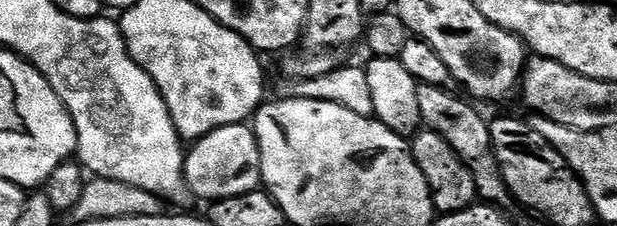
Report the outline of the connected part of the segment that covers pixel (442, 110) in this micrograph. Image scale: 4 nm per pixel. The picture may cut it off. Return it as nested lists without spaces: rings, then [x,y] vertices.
[[[428,83],[418,85],[416,102],[420,105],[422,123],[442,137],[452,147],[456,157],[460,157],[460,161],[472,175],[477,198],[483,203],[502,205],[505,199],[511,198],[511,193],[502,176],[500,165],[496,161],[496,153],[490,136],[490,123],[482,120],[482,115],[473,107],[475,106],[473,102],[470,104],[465,101],[470,102],[454,91],[445,91]]]

